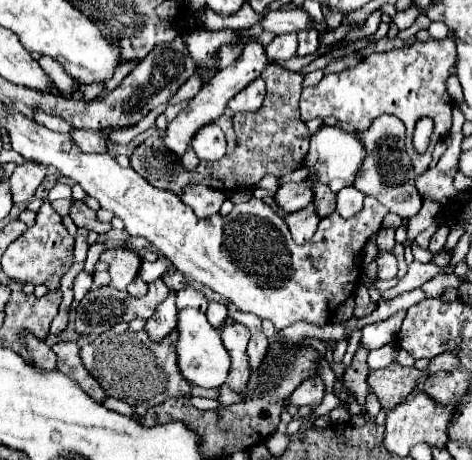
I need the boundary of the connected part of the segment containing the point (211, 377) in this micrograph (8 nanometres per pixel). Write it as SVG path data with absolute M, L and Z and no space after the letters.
M181 309L177 311L177 365L181 375L191 383L191 385L203 388L217 388L226 382L229 373L229 353L223 347L221 335L217 329L207 321L205 313L197 309Z

